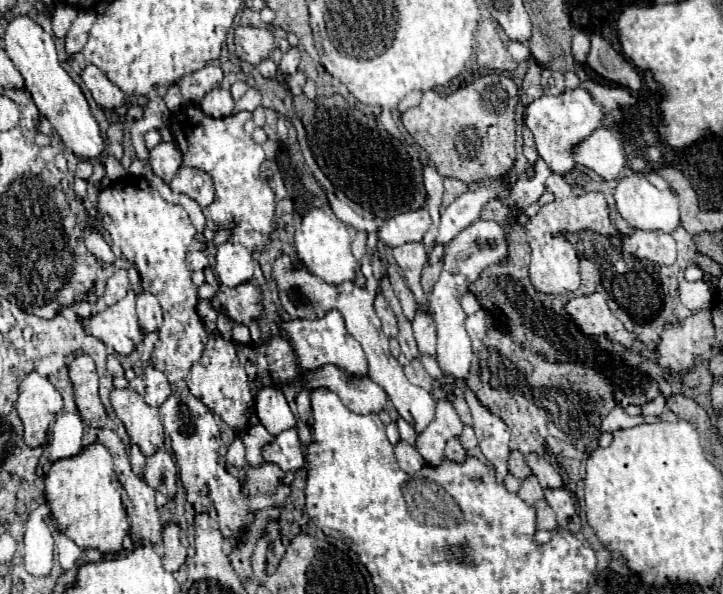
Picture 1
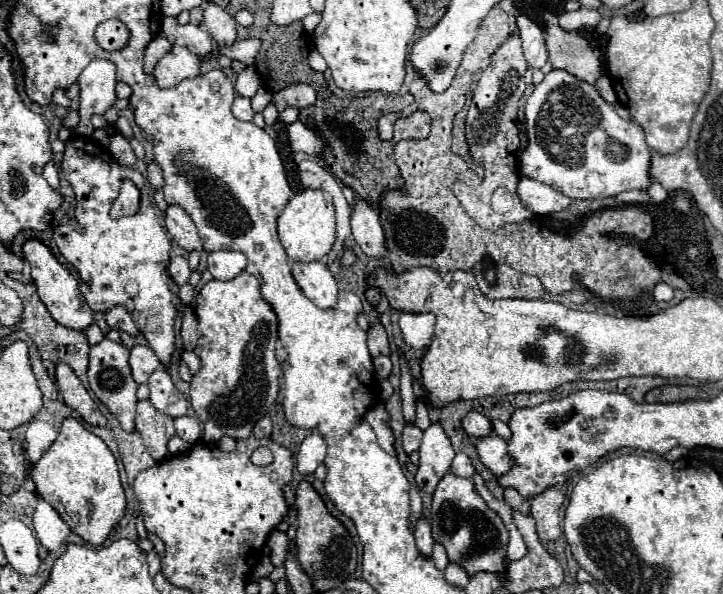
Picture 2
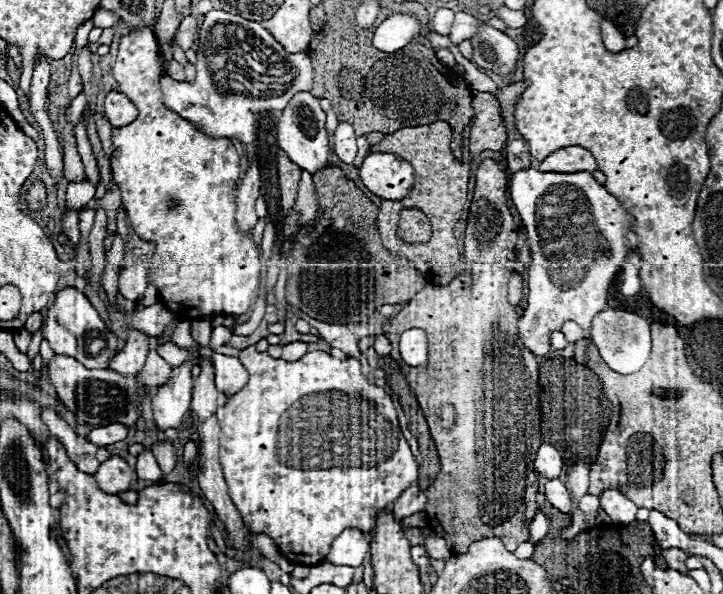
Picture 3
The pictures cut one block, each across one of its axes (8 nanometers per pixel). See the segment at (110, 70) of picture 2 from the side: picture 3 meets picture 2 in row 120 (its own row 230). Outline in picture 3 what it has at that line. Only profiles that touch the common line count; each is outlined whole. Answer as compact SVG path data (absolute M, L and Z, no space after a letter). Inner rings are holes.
M82 210L80 212L80 236L82 236L82 240L88 238L92 222L94 222L94 212L92 210Z

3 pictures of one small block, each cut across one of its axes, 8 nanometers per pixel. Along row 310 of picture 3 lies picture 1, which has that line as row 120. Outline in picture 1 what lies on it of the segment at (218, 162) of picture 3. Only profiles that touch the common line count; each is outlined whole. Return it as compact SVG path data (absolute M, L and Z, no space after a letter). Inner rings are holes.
M196 106L180 111L171 117L170 128L176 145L184 152L182 166L208 172L216 184L216 198L204 210L206 218L210 218L218 228L232 228L232 241L230 238L227 242L238 242L248 250L264 250L268 244L268 234L276 222L276 194L270 186L264 186L258 176L260 164L266 160L264 148L254 144L242 128L252 114L240 112L236 116L210 118ZM174 128L178 128L185 137L175 138Z

